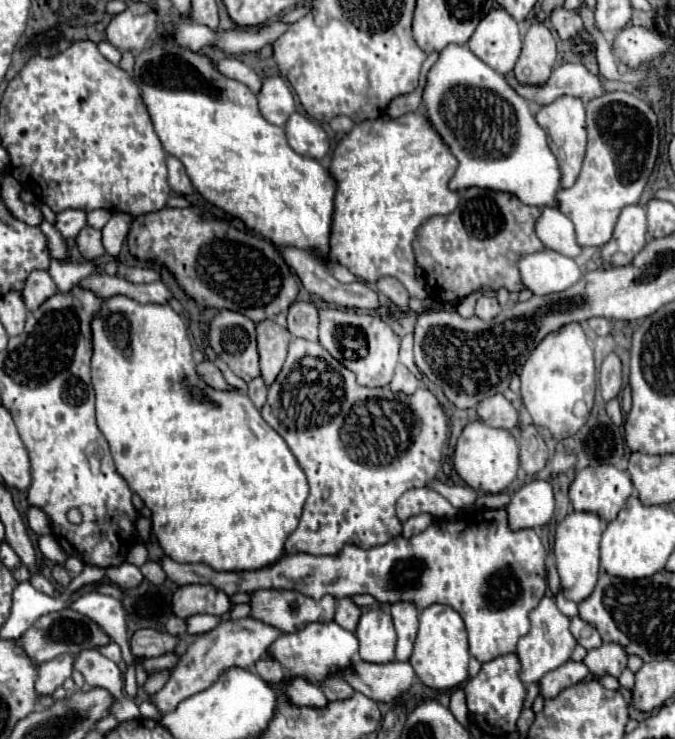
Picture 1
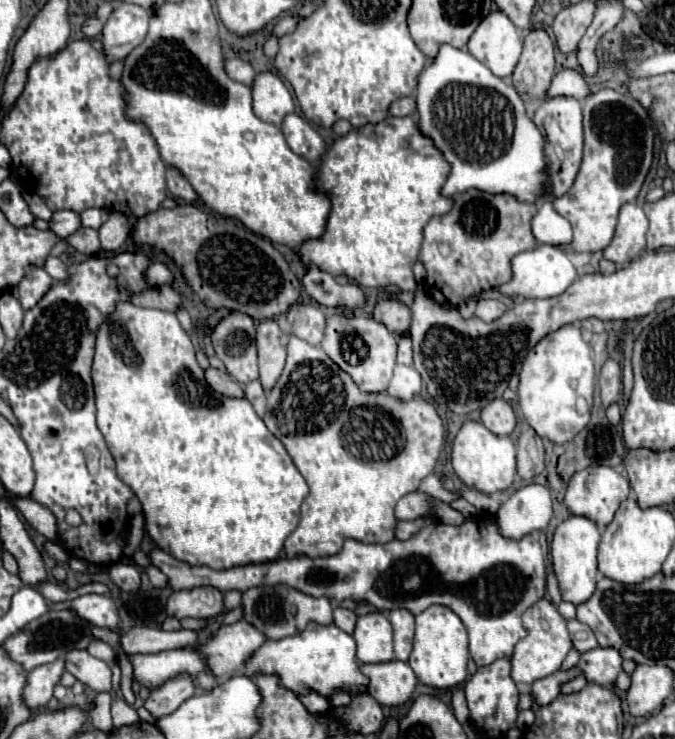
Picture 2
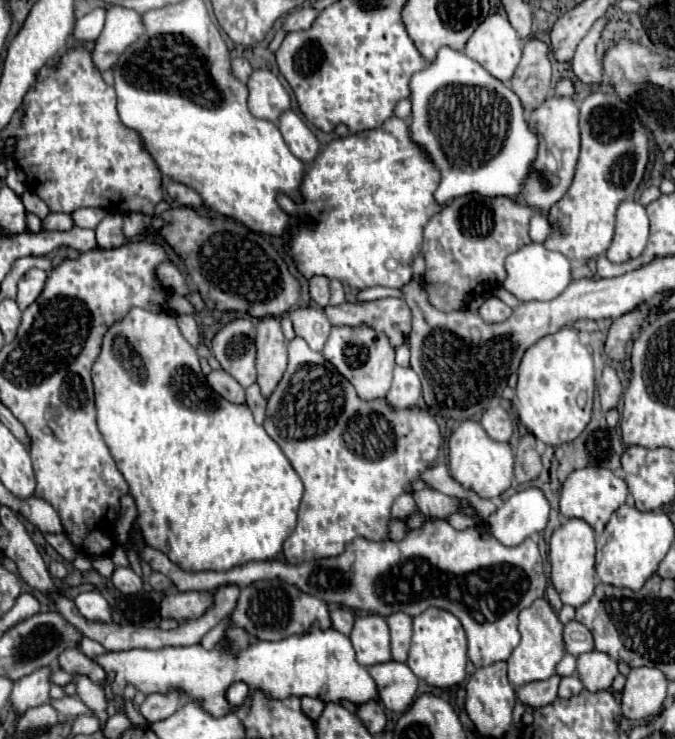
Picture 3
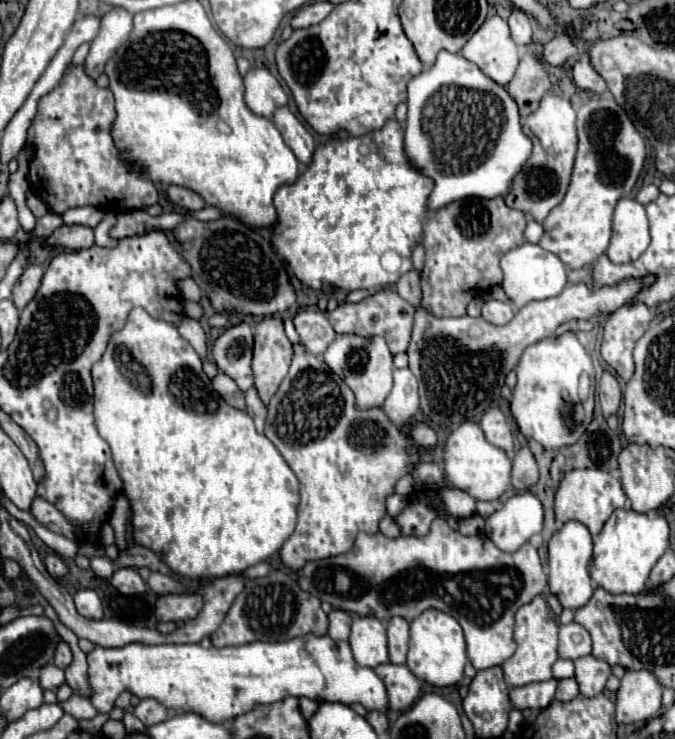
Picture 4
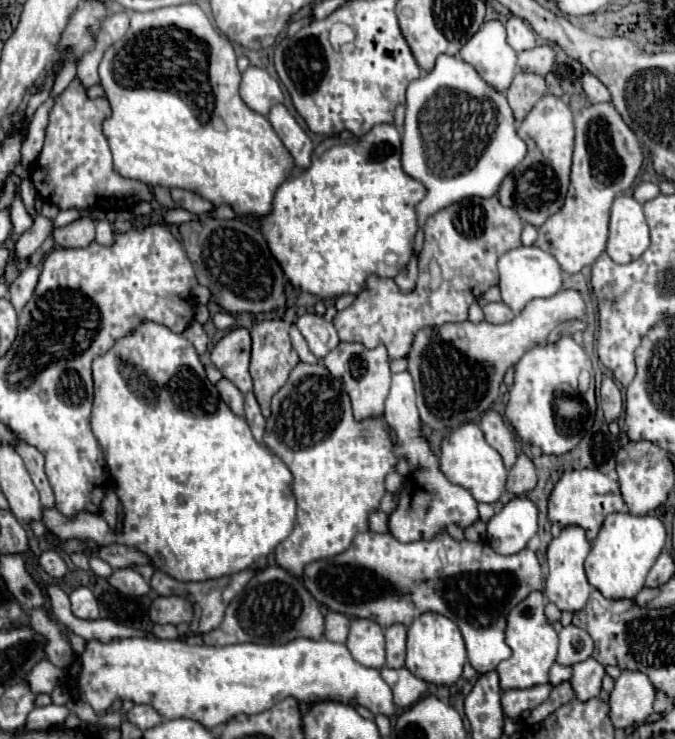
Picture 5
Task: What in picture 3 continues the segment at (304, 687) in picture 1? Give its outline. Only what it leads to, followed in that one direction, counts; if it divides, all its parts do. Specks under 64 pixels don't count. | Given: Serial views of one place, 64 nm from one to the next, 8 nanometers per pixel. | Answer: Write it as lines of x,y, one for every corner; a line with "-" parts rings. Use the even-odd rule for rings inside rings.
304,696
304,698
300,698
300,700
302,700
302,712
304,712
310,720
316,720
316,718
320,716
322,708
324,708
324,702
318,700
318,698
308,698
308,696

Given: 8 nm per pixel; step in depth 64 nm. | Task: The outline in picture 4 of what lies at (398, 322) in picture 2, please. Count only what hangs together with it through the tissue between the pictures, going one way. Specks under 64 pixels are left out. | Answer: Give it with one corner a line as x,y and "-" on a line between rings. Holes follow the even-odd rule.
380,288
356,304
340,304
334,312
328,312
328,320
336,334
356,334
368,340
372,340
374,336
382,336
390,352
396,356
408,350
416,310
418,308
408,300
400,298
394,288

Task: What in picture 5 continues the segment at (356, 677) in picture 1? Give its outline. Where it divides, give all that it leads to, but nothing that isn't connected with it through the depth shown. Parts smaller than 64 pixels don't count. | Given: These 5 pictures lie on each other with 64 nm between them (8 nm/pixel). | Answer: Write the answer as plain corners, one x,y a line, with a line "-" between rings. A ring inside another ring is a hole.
382,668
380,674
392,688
394,704
400,708
408,708
408,706
416,704
416,700
420,700
428,694
428,684
424,680
416,678
412,672
408,672
408,668
398,668
398,670

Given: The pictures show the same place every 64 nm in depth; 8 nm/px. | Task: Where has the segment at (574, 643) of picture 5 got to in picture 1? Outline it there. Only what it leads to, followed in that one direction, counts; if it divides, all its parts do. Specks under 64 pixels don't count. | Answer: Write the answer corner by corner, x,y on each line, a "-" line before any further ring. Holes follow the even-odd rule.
578,616
572,618
572,624
570,624
570,632
572,636
576,638
576,642
586,648
586,650
592,650
592,648
598,648
602,644
600,640
600,634
596,632
596,628
592,628
588,622
580,620

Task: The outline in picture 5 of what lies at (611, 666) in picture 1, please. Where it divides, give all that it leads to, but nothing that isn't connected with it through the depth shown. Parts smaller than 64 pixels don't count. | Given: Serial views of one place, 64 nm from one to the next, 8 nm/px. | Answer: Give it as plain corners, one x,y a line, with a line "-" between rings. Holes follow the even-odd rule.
588,658
580,664
574,664
570,684
572,684
576,698
580,702
586,702
586,700
598,696
602,678
604,678
604,666
600,662
596,662
594,658

